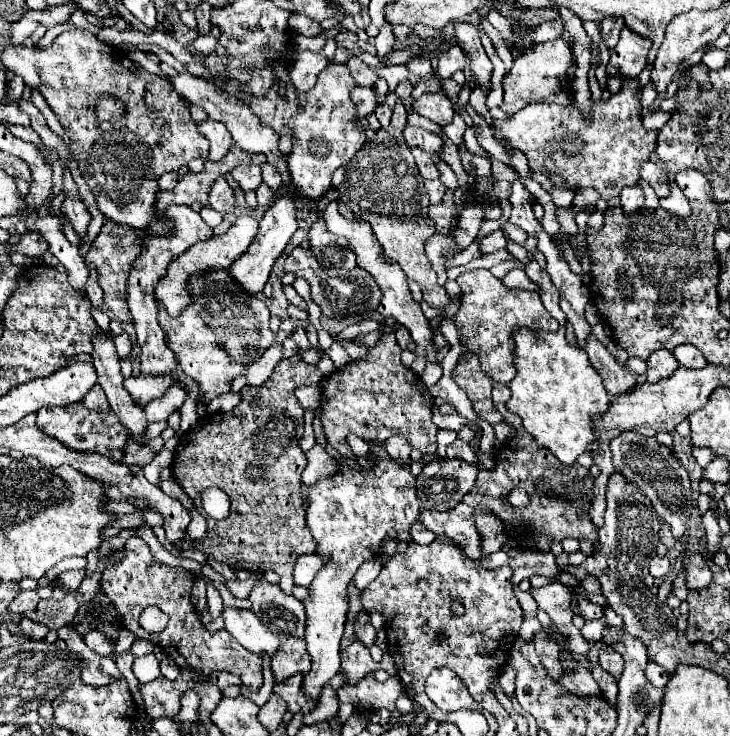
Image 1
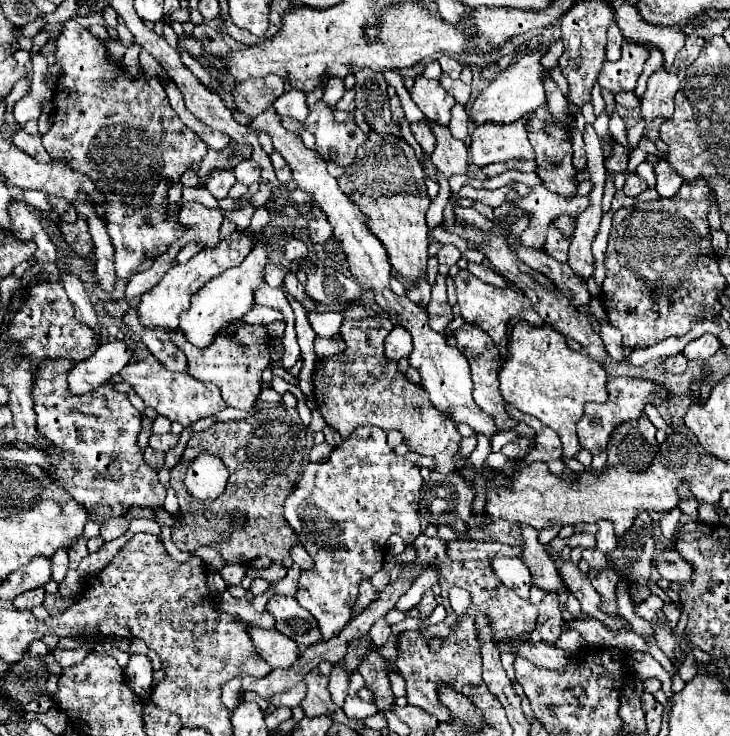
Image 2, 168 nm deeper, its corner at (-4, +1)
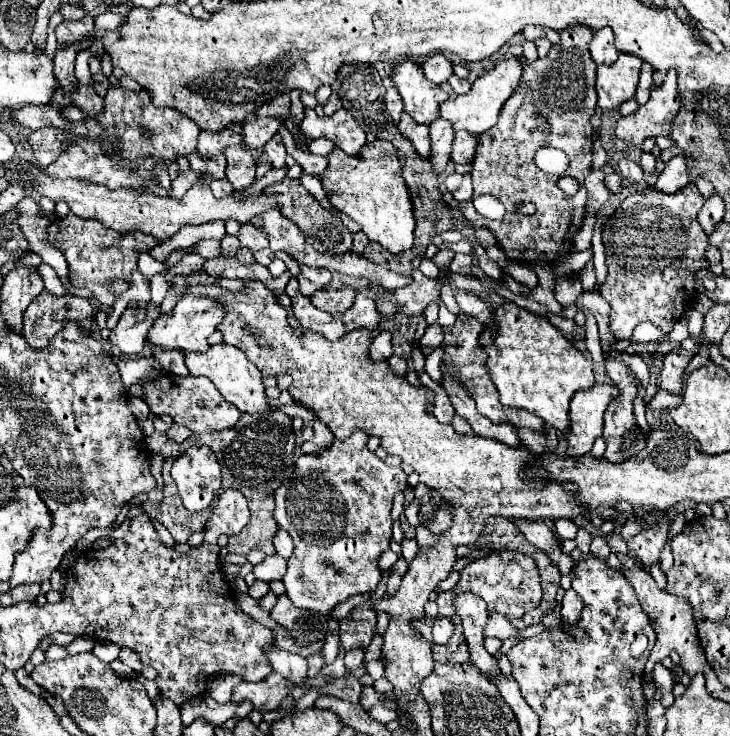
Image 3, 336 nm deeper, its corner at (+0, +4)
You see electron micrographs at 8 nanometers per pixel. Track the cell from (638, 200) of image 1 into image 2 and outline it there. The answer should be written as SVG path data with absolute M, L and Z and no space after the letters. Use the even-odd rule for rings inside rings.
M634 172L634 174L630 174L630 176L626 178L626 184L624 184L622 190L624 190L626 196L632 196L632 198L634 198L634 196L642 194L646 188L648 188L648 184Z

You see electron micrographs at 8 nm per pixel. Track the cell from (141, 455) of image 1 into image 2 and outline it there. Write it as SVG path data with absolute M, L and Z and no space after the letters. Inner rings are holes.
M172 432L162 434L162 436L154 434L154 436L150 438L150 448L152 448L152 450L168 452L168 450L172 450L172 448L178 444L178 440L180 440L180 436L176 436L176 434L172 434Z

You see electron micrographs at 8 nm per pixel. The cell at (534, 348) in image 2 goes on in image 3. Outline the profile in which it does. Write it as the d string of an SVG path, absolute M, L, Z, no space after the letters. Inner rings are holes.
M514 303L500 305L496 321L486 325L480 335L480 345L488 353L486 367L500 393L500 403L508 407L522 407L542 417L546 425L568 433L568 409L576 391L594 385L592 361L586 359L546 317L520 309Z

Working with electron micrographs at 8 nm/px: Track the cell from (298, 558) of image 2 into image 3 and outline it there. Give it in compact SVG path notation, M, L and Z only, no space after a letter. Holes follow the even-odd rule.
M280 529L280 531L276 533L276 537L274 537L274 547L276 547L276 553L282 555L284 559L292 557L294 545L292 545L292 539L288 537L288 533L286 533L284 529Z

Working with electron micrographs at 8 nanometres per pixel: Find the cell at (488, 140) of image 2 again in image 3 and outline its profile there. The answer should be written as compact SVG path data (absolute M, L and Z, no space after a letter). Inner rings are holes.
M456 131L454 135L454 145L452 145L452 161L454 163L472 163L472 157L476 155L476 145L478 145L478 135L468 135L464 131Z

